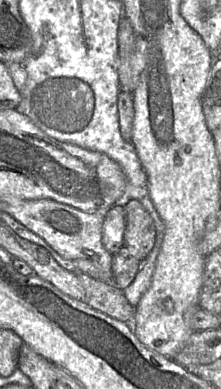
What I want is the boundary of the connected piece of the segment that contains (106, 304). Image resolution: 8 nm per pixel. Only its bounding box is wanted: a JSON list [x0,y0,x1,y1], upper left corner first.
[74,272,136,323]

